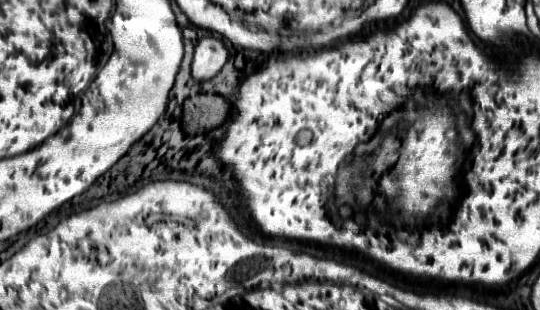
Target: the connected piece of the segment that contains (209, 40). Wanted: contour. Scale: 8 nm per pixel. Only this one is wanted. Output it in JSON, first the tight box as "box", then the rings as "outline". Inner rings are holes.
{"box":[192,34,228,80],"outline":[[[206,34],[198,40],[194,60],[192,60],[192,76],[196,80],[214,78],[228,60],[228,48],[224,38],[216,34]]]}

